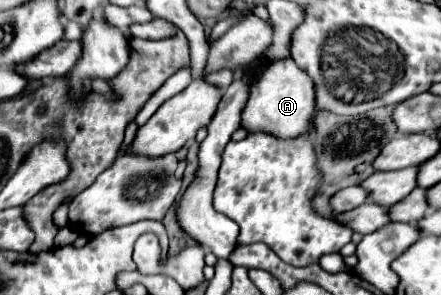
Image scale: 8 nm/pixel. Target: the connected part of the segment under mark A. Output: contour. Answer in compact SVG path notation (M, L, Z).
M286 58L284 62L274 62L274 66L266 66L266 70L258 74L254 86L250 88L250 102L242 112L242 128L248 134L266 132L280 140L292 140L304 134L312 134L316 132L314 96L316 94L314 94L312 78L304 70L300 70L292 58Z

